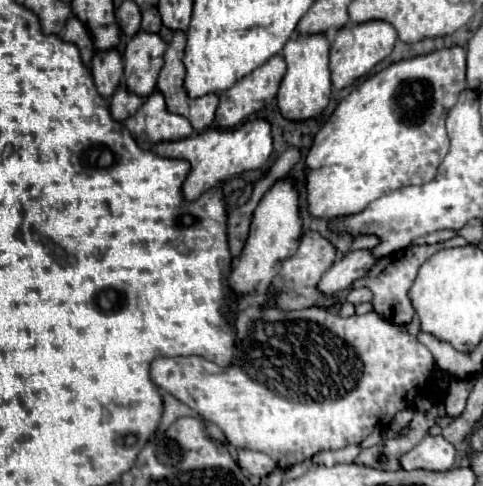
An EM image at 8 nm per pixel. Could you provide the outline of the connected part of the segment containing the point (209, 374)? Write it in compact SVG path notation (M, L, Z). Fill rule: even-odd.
M284 178L284 180L276 180L272 184L272 188L262 196L260 204L254 210L254 218L252 218L252 226L250 226L250 236L246 240L246 246L240 254L240 258L236 260L232 274L228 278L228 284L242 296L238 300L238 312L236 312L236 360L230 368L218 368L212 362L206 362L200 356L178 356L178 358L156 358L150 366L150 376L154 380L156 386L160 386L162 390L170 392L172 396L176 396L180 402L184 402L186 406L190 406L192 410L196 410L204 420L214 422L216 426L222 428L222 432L226 434L228 442L236 448L248 448L248 450L258 450L268 454L280 468L290 468L302 460L312 458L316 452L322 450L340 450L346 448L350 444L360 444L368 434L376 432L376 430L384 430L396 412L408 408L414 400L414 396L418 394L418 386L422 388L424 384L428 384L432 372L434 372L434 356L432 352L418 342L416 336L404 332L398 324L384 320L382 316L378 316L376 312L368 312L364 316L350 316L350 318L342 318L338 314L332 314L324 308L304 308L298 312L282 312L276 308L268 308L266 306L266 290L272 282L272 278L278 274L278 268L282 266L282 262L290 256L294 256L298 244L300 244L300 236L302 236L302 216L300 216L300 206L298 206L298 190L292 178Z

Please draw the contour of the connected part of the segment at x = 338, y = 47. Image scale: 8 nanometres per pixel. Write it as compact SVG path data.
M370 20L364 24L350 24L340 30L336 30L332 48L330 48L330 72L332 72L332 84L334 88L342 90L344 86L352 84L360 76L368 74L378 62L382 62L394 48L396 42L396 30L392 24L384 20Z

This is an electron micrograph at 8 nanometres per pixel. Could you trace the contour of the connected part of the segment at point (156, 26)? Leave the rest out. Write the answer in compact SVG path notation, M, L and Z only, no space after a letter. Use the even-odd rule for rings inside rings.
M148 8L142 14L142 30L146 30L146 32L160 32L160 26L162 26L162 20L160 20L158 8Z

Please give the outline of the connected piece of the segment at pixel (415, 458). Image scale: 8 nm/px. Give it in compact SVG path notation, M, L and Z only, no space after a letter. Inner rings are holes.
M426 436L422 444L402 456L404 470L450 470L454 466L456 450L444 436Z

